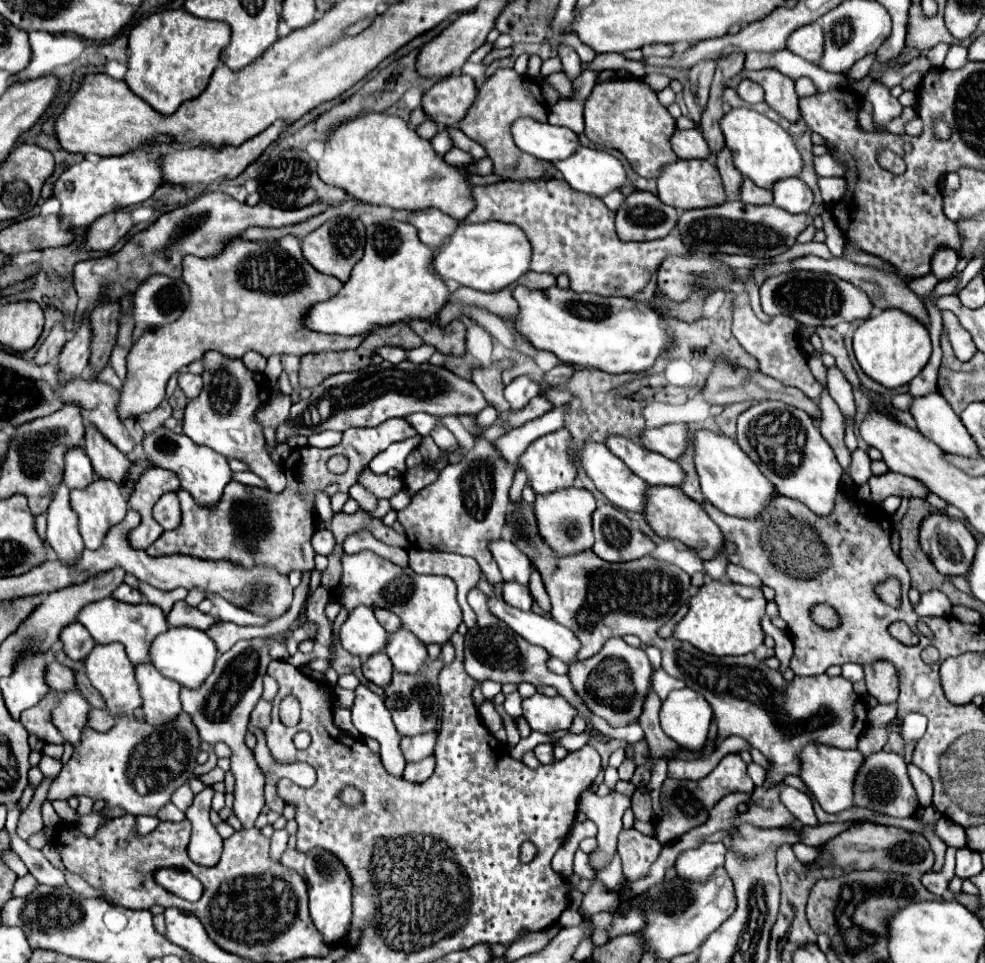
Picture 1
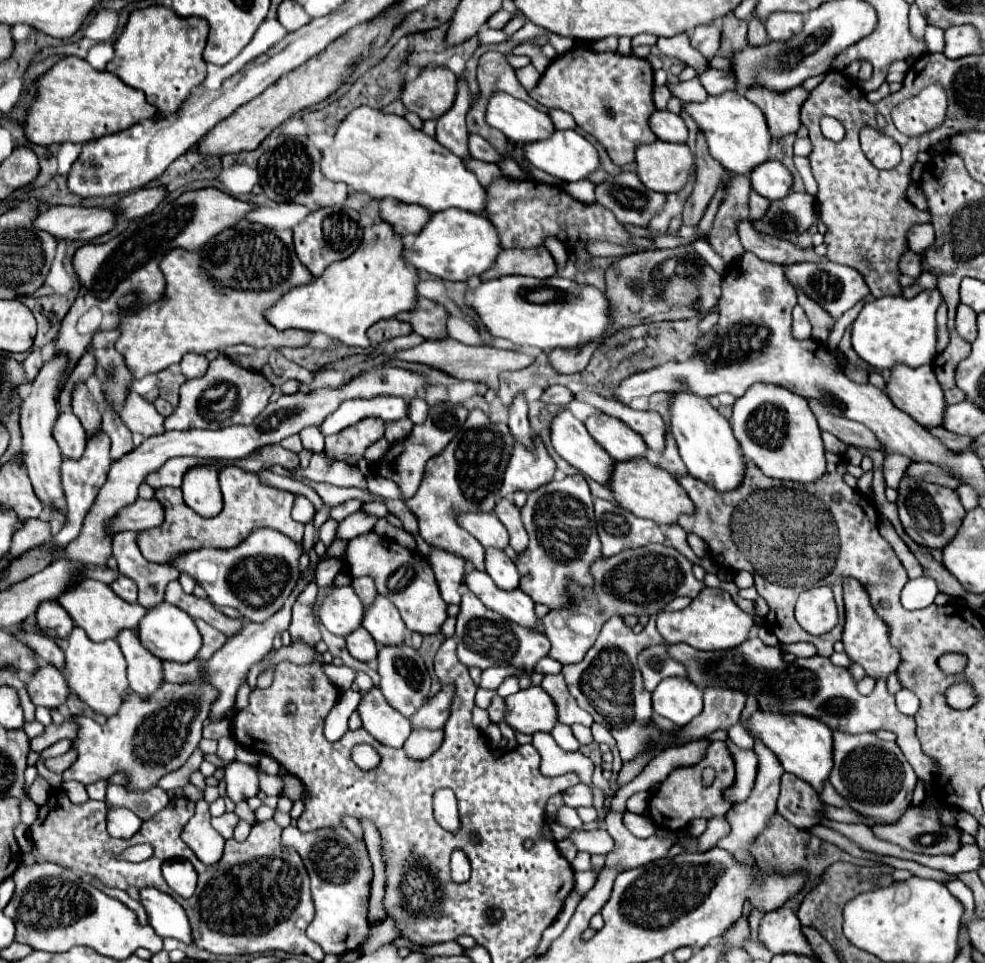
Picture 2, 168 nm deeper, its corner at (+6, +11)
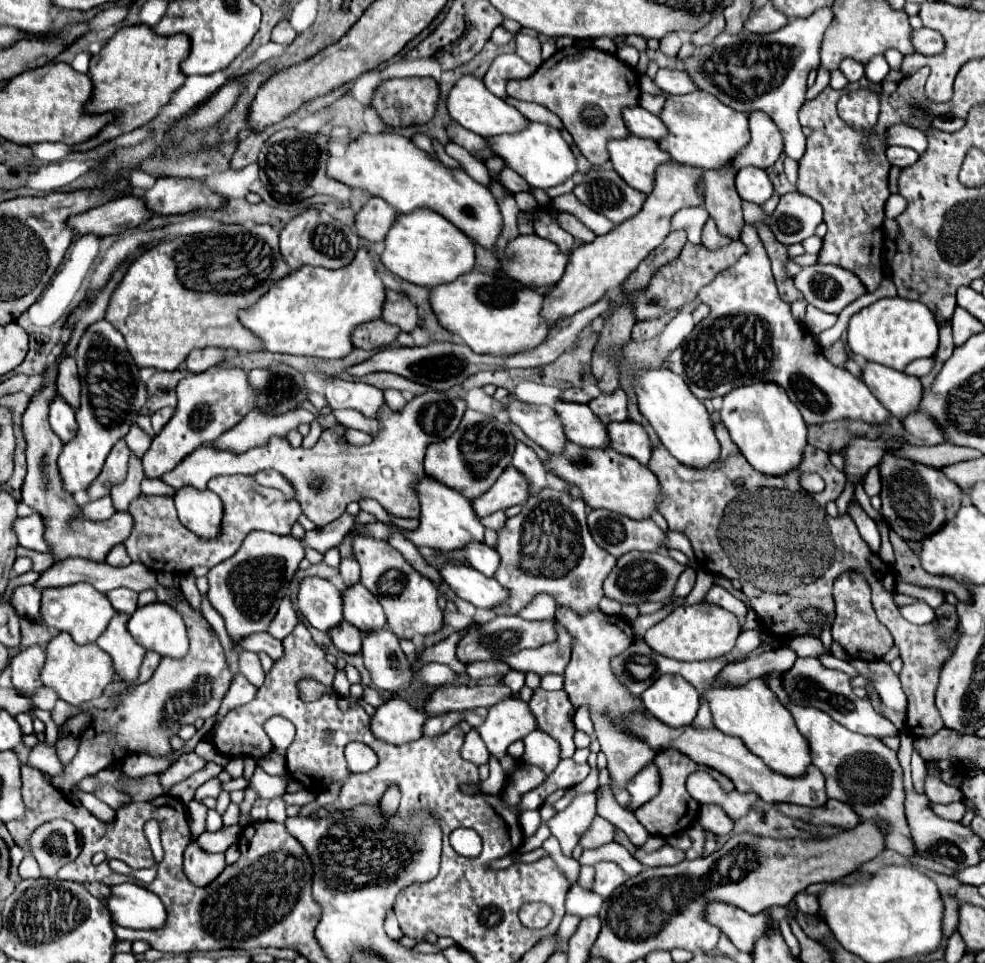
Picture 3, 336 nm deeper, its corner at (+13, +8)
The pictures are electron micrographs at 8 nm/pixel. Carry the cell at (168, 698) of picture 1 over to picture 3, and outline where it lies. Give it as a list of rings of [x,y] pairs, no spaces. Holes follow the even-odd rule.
[[[117,614],[109,622],[107,630],[97,638],[97,644],[107,654],[111,654],[113,666],[115,666],[115,672],[119,674],[119,678],[125,682],[135,682],[139,668],[143,664],[145,648],[139,646],[127,632],[127,626],[125,626],[127,620],[129,620],[127,614]]]

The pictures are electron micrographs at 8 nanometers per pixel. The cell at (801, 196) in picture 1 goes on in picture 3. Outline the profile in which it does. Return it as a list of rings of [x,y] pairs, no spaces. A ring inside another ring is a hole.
[[[741,168],[735,176],[735,186],[743,200],[759,206],[765,204],[773,194],[771,178],[761,168]]]

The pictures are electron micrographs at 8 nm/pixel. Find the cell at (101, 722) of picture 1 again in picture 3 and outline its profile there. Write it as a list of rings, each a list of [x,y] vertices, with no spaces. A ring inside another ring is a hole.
[[[57,700],[55,708],[53,708],[53,712],[51,712],[53,722],[55,722],[57,726],[61,726],[67,718],[73,718],[73,716],[77,716],[77,714],[79,714],[79,708],[75,708],[75,706],[71,706],[71,704],[63,702],[63,700]]]

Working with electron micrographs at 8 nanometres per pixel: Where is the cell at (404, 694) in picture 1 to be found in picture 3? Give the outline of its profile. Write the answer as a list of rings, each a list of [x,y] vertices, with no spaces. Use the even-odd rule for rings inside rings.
[[[387,628],[363,636],[361,656],[371,674],[373,686],[381,692],[397,690],[413,678],[411,660],[399,648],[399,638]]]

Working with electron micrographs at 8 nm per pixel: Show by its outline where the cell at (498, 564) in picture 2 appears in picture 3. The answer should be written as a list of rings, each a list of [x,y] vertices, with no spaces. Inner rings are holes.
[[[471,542],[465,546],[465,558],[469,566],[479,570],[485,576],[493,576],[499,568],[499,554],[495,548],[481,544],[481,542]]]

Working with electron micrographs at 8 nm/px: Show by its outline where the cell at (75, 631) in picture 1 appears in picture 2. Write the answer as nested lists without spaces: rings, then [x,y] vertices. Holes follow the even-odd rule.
[[[56,599],[42,601],[34,615],[38,629],[52,639],[64,639],[70,635],[70,629],[74,629],[74,623],[66,617],[66,611],[58,605]]]

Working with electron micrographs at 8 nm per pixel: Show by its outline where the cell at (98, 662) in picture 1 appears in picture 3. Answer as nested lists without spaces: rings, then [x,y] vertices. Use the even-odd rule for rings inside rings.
[[[61,632],[47,644],[47,662],[43,666],[41,680],[45,686],[53,688],[61,700],[73,706],[81,706],[83,702],[99,698],[105,692],[107,684],[113,682],[113,676],[115,668],[111,664],[111,656],[107,656],[107,652],[103,652],[97,644],[79,646],[67,632]]]

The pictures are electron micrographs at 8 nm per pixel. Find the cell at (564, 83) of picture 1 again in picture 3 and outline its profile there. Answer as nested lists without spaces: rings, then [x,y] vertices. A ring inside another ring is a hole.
[[[569,46],[557,50],[529,78],[511,80],[507,84],[507,94],[517,100],[541,104],[557,114],[563,126],[571,132],[581,154],[593,166],[603,166],[609,162],[607,142],[629,136],[621,116],[623,108],[639,104],[639,82],[637,76],[629,74],[637,74],[635,68],[621,62],[615,54],[587,46]]]

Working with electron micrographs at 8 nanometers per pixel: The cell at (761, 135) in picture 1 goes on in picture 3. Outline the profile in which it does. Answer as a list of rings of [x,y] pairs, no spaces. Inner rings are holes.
[[[703,90],[685,96],[669,96],[661,112],[661,120],[669,128],[669,134],[659,140],[659,146],[667,150],[675,162],[697,166],[701,170],[723,168],[723,164],[729,164],[751,138],[747,116],[725,106],[721,100],[715,100],[715,96]]]

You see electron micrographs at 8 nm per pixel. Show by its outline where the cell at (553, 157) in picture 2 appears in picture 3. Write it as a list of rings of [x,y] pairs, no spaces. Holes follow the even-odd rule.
[[[531,122],[523,132],[493,136],[489,138],[489,146],[505,160],[507,166],[511,166],[523,180],[527,180],[527,184],[543,190],[563,184],[567,178],[571,178],[577,172],[577,158],[571,146],[563,140],[557,128],[545,124]]]

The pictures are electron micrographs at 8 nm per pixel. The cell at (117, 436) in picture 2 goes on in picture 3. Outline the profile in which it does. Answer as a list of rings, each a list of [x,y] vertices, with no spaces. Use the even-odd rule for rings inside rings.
[[[119,440],[115,444],[115,448],[111,448],[107,460],[105,460],[105,466],[103,466],[103,472],[97,476],[97,480],[91,484],[91,488],[87,490],[89,494],[89,500],[95,500],[95,498],[103,498],[103,496],[109,496],[109,490],[115,486],[115,484],[121,484],[127,476],[127,458],[129,458],[131,450],[129,446],[125,444],[125,440]]]

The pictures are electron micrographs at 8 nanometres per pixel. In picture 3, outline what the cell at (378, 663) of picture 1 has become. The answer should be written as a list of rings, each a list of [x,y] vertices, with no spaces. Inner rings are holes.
[[[343,620],[339,626],[335,626],[335,628],[329,632],[329,636],[331,636],[333,644],[335,644],[343,654],[349,654],[349,656],[361,654],[363,634],[361,634],[355,626],[347,624],[345,620]]]

